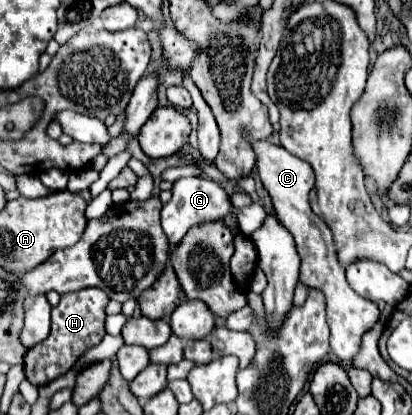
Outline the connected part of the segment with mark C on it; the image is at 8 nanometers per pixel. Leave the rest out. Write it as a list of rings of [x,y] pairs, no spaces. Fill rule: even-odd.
[[[251,139],[249,141],[255,153],[255,165],[259,171],[259,177],[263,181],[265,191],[269,193],[275,213],[281,221],[281,225],[293,235],[297,243],[297,253],[301,257],[301,275],[299,281],[307,289],[317,289],[325,295],[325,313],[327,323],[331,329],[331,353],[339,359],[353,359],[353,355],[359,351],[361,335],[367,333],[379,319],[379,309],[369,299],[359,297],[345,279],[345,269],[339,265],[335,255],[335,243],[331,229],[311,211],[309,207],[309,191],[313,189],[315,175],[307,161],[287,153],[281,145],[273,145],[265,139]]]

